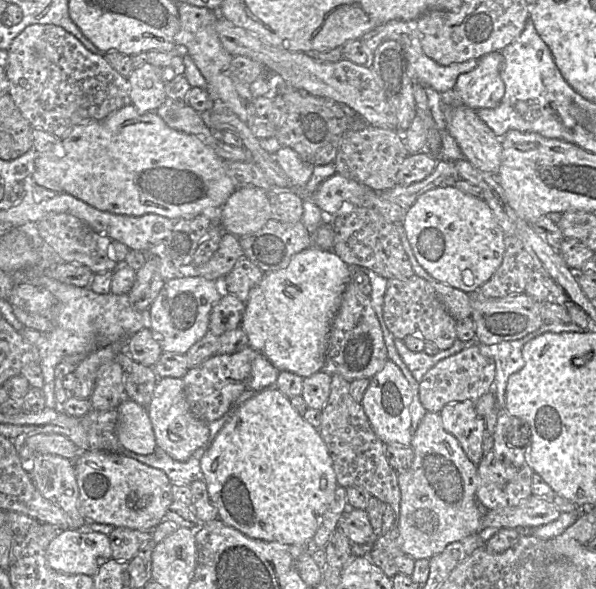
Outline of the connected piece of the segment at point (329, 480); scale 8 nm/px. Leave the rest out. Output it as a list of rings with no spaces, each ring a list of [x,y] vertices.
[[[275,386],[256,392],[252,398],[248,399],[236,410],[233,416],[218,432],[211,446],[204,453],[200,461],[200,468],[203,473],[203,481],[207,486],[210,499],[217,507],[218,519],[227,526],[235,528],[251,539],[266,542],[274,541],[288,546],[305,546],[310,544],[317,531],[320,520],[331,503],[334,492],[338,487],[331,457],[318,429],[305,421],[299,412],[292,407],[290,399],[282,394]]]

